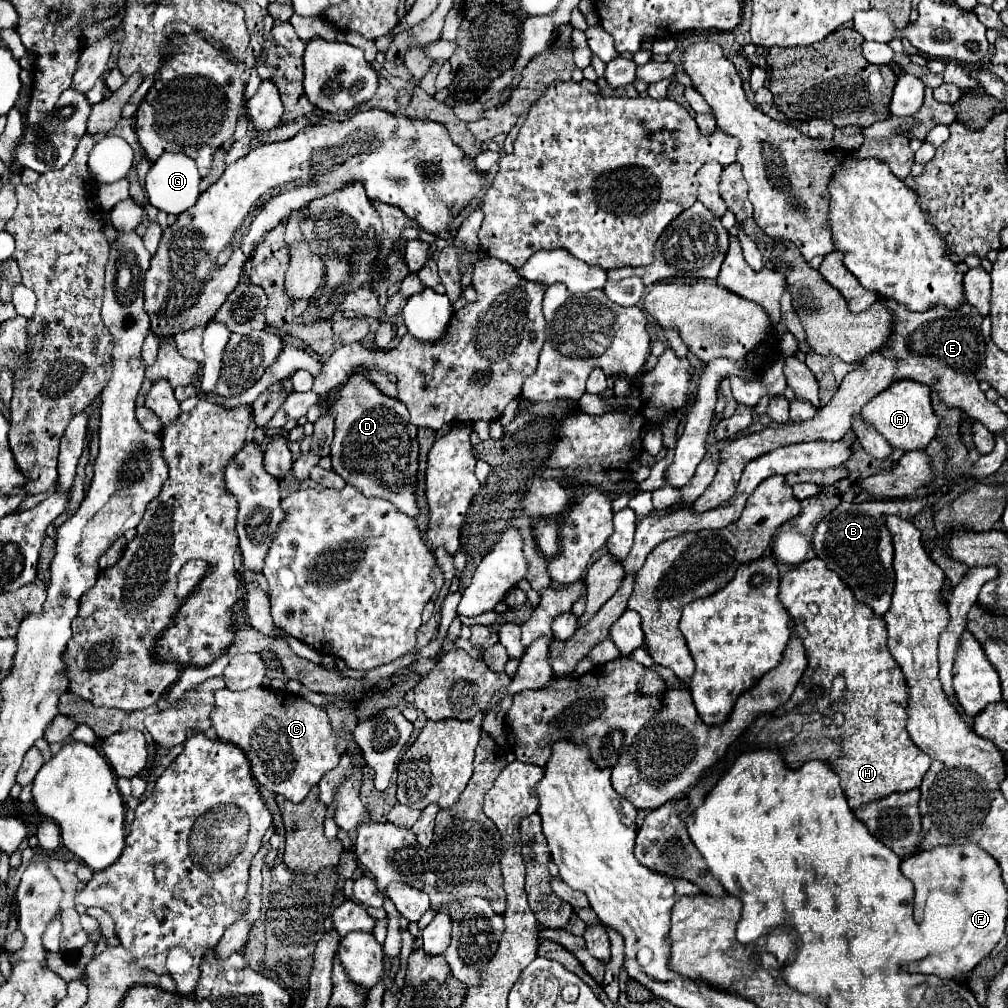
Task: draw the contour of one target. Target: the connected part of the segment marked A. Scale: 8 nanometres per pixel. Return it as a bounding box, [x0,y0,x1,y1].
[862,380,938,452]

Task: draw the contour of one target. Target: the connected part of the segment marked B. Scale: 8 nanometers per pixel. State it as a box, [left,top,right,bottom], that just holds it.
[812,490,940,618]

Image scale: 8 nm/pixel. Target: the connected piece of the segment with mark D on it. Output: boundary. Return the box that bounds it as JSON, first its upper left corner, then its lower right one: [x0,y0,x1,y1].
[326,372,418,516]

